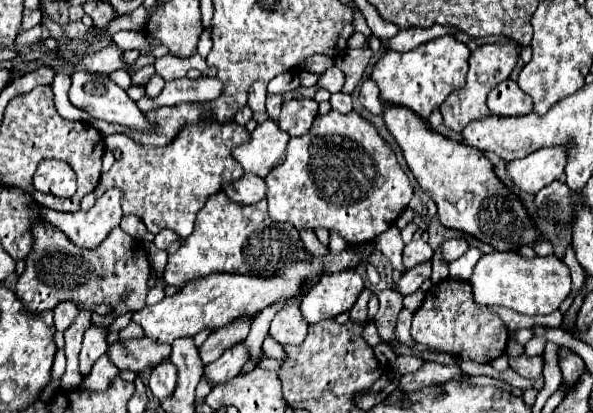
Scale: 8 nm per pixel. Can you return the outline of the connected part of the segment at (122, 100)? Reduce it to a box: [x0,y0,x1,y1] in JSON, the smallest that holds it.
[69,70,155,132]

